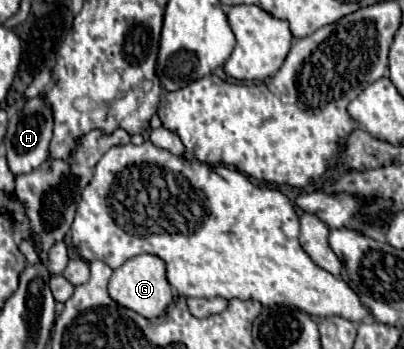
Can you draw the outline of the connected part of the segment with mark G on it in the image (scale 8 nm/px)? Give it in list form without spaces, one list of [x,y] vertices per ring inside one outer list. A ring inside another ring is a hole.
[[[139,254],[127,260],[121,268],[113,270],[113,276],[109,280],[109,296],[123,308],[129,308],[145,318],[157,318],[159,314],[165,312],[167,304],[173,300],[171,286],[165,278],[163,260],[151,254]]]

